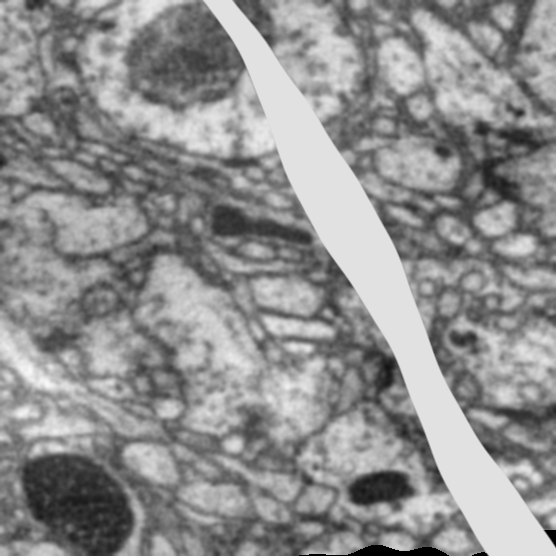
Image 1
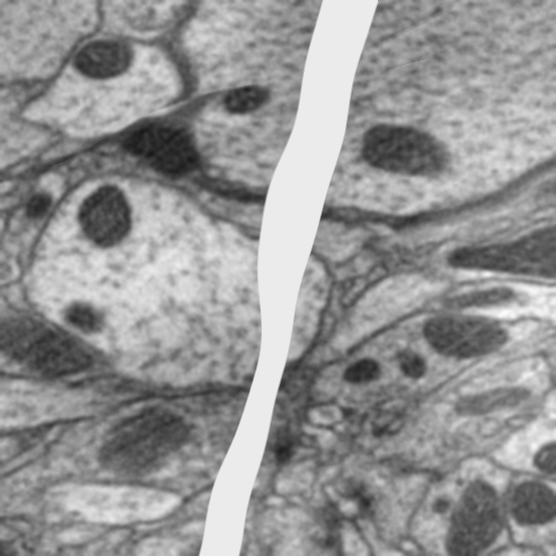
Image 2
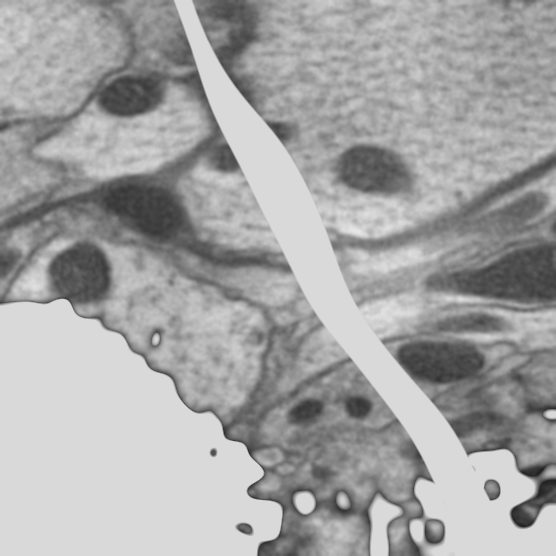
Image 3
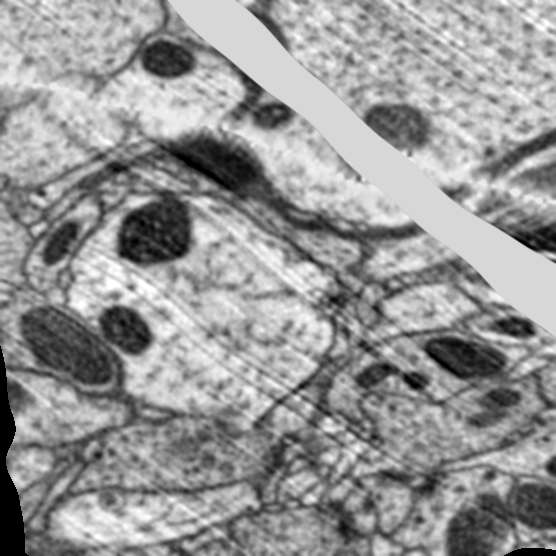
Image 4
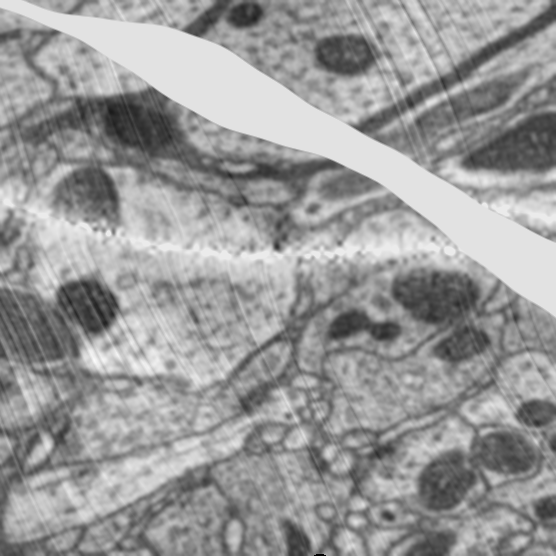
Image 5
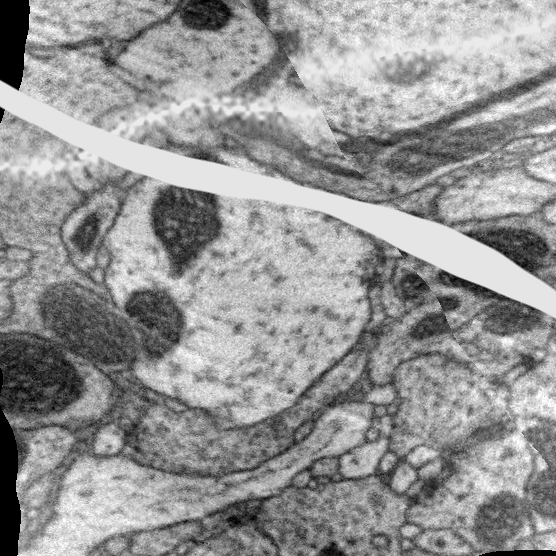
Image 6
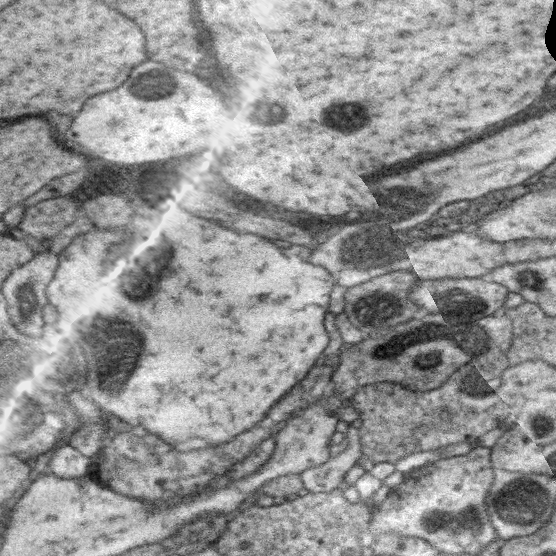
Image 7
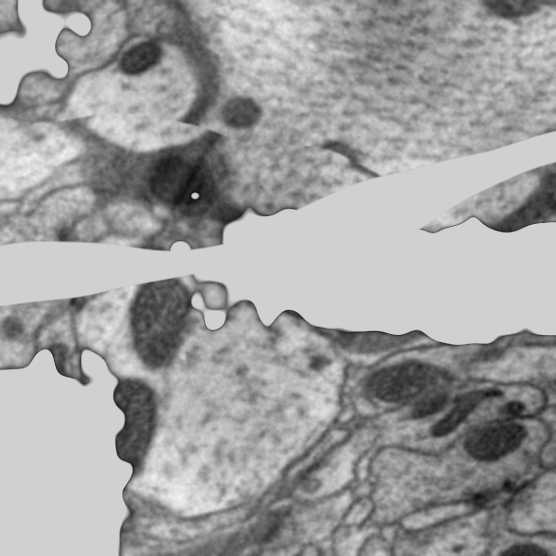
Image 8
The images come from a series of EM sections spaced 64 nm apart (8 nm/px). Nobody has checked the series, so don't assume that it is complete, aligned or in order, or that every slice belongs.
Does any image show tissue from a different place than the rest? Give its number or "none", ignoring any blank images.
1

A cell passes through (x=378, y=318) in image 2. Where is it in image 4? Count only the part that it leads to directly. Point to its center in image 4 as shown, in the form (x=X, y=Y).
(x=426, y=307)

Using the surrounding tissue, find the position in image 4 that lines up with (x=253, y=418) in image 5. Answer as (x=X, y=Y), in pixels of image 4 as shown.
(x=274, y=471)

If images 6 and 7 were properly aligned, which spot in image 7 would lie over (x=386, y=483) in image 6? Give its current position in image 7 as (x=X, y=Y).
(x=351, y=496)

